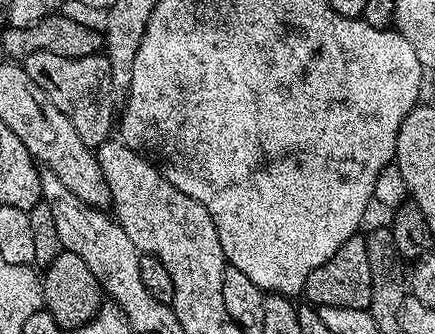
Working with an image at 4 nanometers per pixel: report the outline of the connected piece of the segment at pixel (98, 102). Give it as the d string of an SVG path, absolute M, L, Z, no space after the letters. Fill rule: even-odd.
M37 51L22 58L21 64L25 75L29 75L33 83L37 83L37 87L41 87L41 91L53 99L53 107L66 115L73 127L77 127L81 143L96 150L112 140L113 126L117 121L117 97L111 87L111 68L106 55L94 53L81 59L65 59L65 55Z

